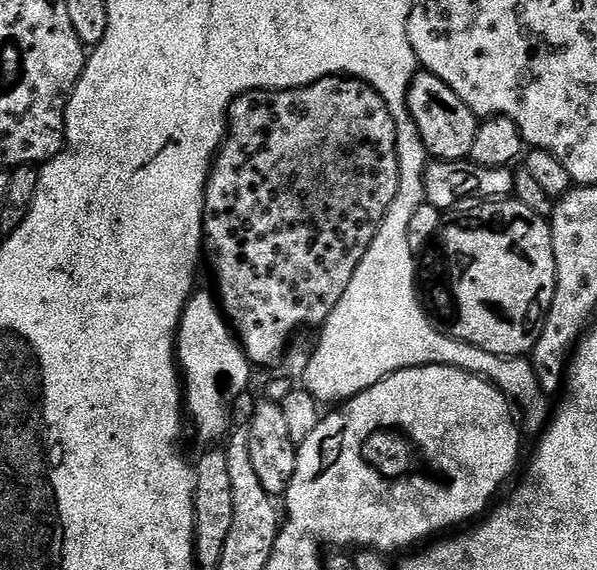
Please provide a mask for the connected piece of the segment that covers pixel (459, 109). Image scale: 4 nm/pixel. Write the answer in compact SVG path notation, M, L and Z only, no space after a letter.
M418 72L408 96L409 114L415 120L415 128L419 128L419 136L426 150L434 159L442 162L460 162L469 158L471 148L475 144L475 132L479 125L476 114L471 112L459 96L439 76L428 72Z

